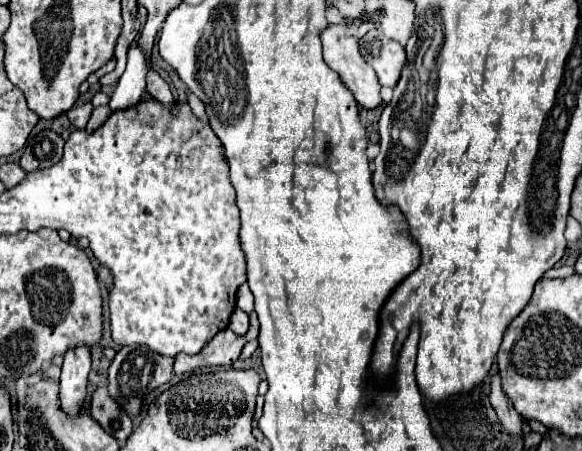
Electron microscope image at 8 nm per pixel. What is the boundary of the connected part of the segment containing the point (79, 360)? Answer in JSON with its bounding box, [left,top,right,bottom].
[61,345,91,415]

